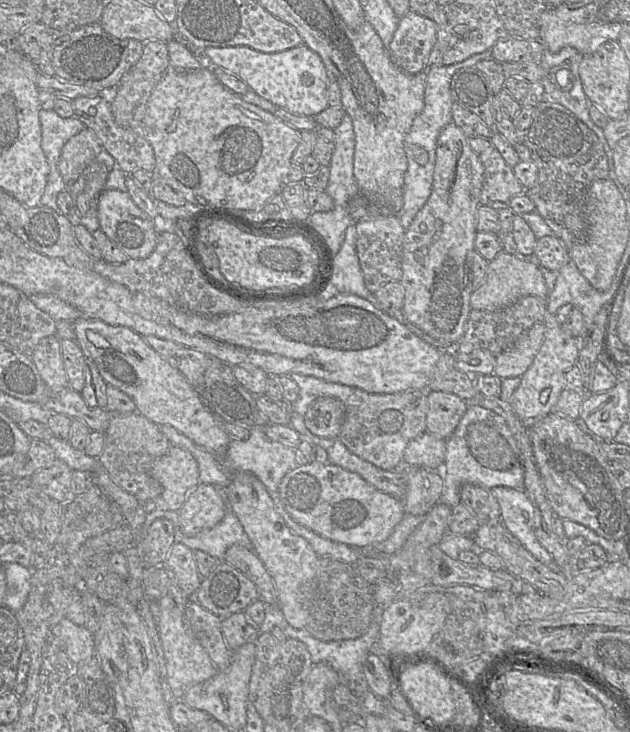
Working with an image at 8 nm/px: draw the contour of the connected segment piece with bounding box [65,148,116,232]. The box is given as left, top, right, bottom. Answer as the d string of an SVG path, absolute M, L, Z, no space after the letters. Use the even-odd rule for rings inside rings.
M103 148L96 158L84 169L77 180L67 184L66 189L79 204L66 215L73 226L84 225L90 232L98 230L98 201L105 189L110 171L115 167L115 159Z

